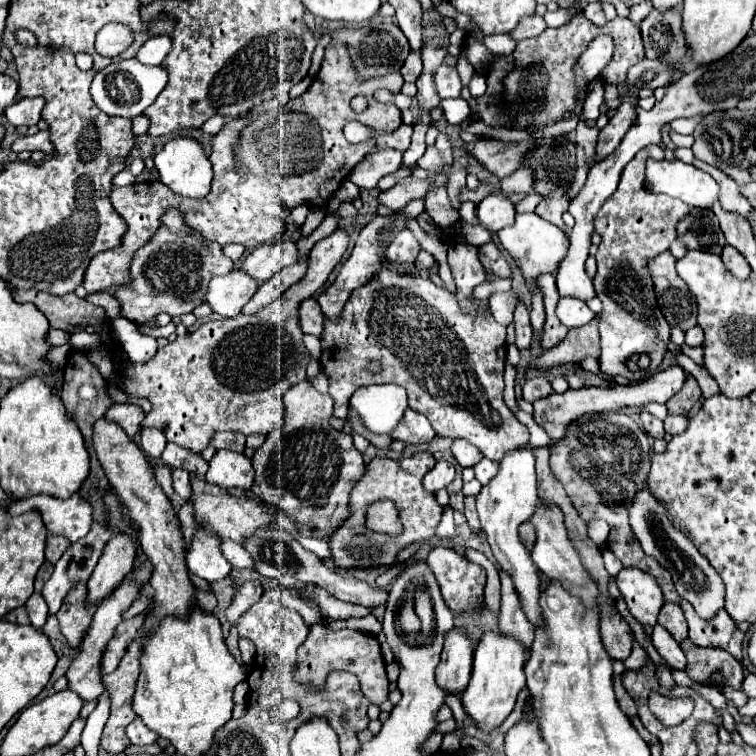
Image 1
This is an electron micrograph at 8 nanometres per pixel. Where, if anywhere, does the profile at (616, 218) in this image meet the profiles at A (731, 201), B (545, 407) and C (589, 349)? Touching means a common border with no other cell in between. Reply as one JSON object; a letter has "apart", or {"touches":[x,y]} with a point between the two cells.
{"A":"apart","B":{"touches":[645,378]},"C":{"touches":[599,338]}}

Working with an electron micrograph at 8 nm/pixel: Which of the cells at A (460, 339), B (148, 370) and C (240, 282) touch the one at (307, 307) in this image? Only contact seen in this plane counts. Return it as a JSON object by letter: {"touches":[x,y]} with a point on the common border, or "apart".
{"A":{"touches":[322,325]},"B":{"touches":[298,315]},"C":"apart"}

